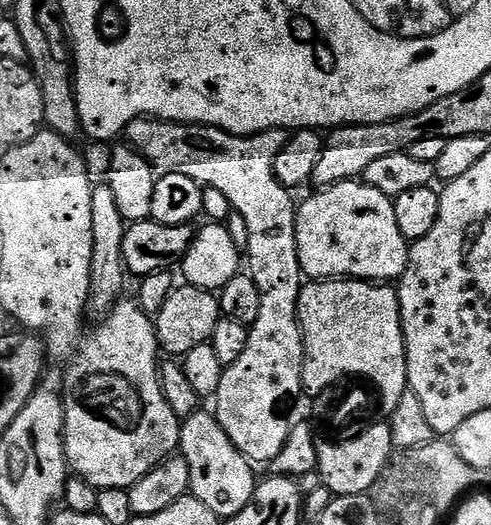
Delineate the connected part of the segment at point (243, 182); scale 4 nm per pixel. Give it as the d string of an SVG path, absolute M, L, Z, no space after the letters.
M138 117L129 123L125 130L126 144L138 151L152 169L160 174L189 175L197 184L208 189L221 191L229 199L232 210L245 219L249 226L249 243L245 257L251 260L249 272L261 291L261 312L257 323L249 327L249 343L235 365L226 366L221 375L221 387L217 387L213 398L215 418L225 427L225 435L252 463L277 459L285 447L289 430L288 423L279 418L279 404L286 397L303 393L303 333L299 329L299 292L303 289L305 278L297 251L297 227L295 215L296 202L291 202L292 190L287 189L277 179L275 160L285 147L289 136L286 129L270 129L264 133L240 135L214 129L212 125L184 125L182 121L161 121L153 117Z

